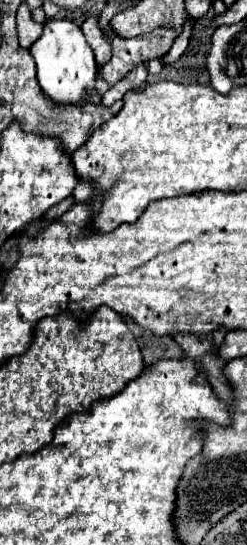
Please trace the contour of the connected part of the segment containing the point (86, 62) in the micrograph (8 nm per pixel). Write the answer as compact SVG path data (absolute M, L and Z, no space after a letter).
M51 19L43 25L41 37L29 47L35 65L37 65L37 79L47 97L65 105L65 103L79 103L85 101L91 91L95 89L97 77L97 63L91 47L87 45L81 29L67 19Z

